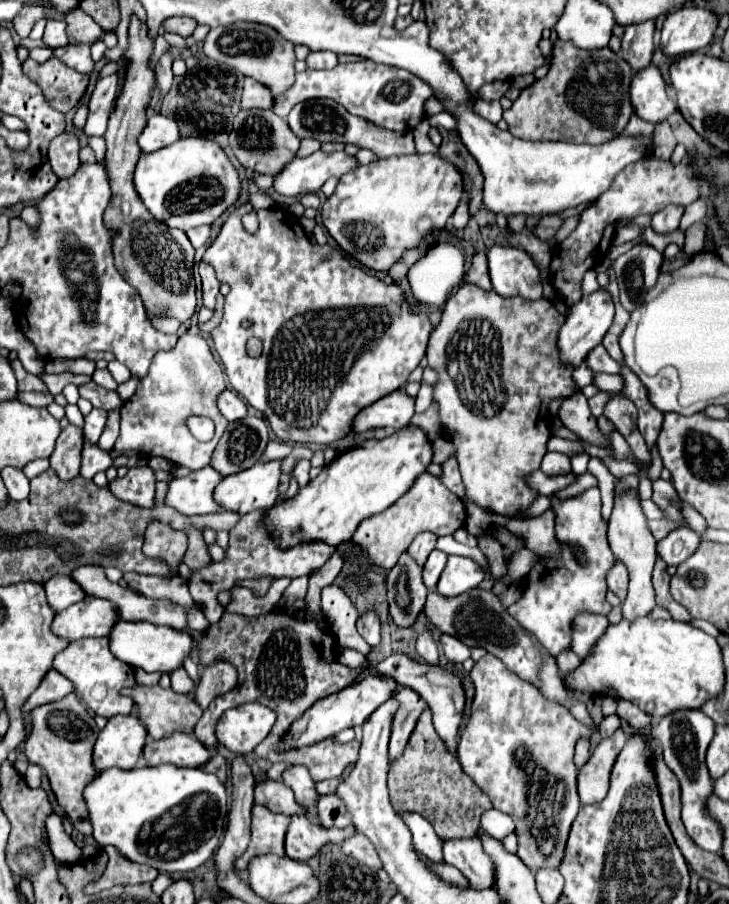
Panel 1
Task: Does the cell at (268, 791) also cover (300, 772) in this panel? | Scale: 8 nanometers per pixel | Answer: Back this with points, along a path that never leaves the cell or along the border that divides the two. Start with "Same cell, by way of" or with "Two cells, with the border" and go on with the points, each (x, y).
Two cells, with the border (281, 780), (292, 789), (296, 800), (304, 808), (308, 809), (307, 816)

